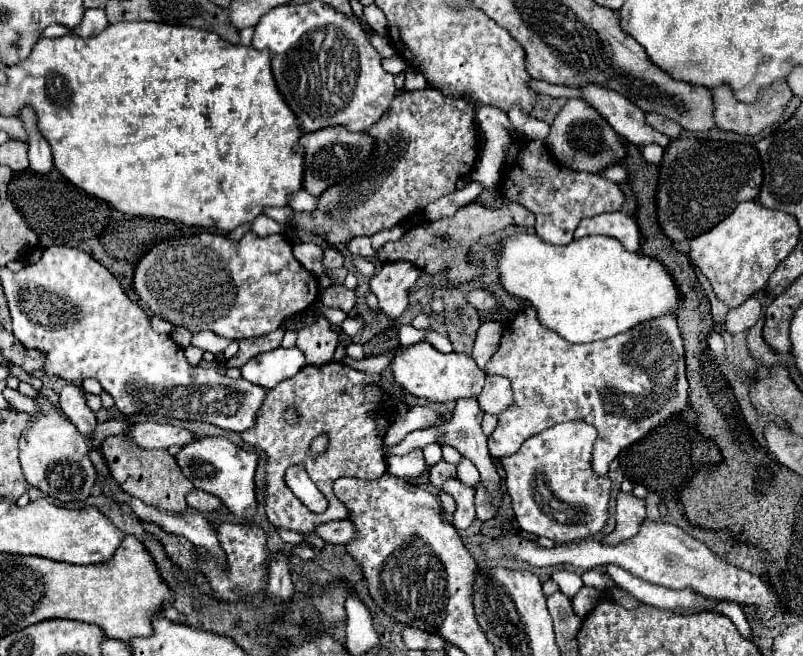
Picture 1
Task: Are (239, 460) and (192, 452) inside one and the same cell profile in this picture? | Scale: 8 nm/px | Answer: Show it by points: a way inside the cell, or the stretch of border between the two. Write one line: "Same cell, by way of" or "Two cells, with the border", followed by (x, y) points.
Same cell, by way of (215, 457)

